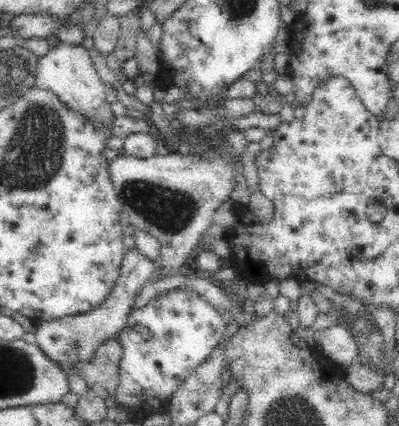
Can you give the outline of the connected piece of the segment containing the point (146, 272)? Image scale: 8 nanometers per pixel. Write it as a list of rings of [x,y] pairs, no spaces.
[[[136,248],[125,252],[120,269],[120,276],[114,282],[106,298],[103,298],[98,306],[91,308],[92,310],[37,323],[37,329],[33,333],[38,348],[66,375],[72,368],[77,368],[79,374],[82,374],[82,362],[92,362],[92,358],[96,356],[96,352],[102,344],[118,339],[118,334],[129,324],[131,313],[135,310],[134,302],[136,302],[140,291],[146,283],[152,280],[155,263],[142,256]]]

